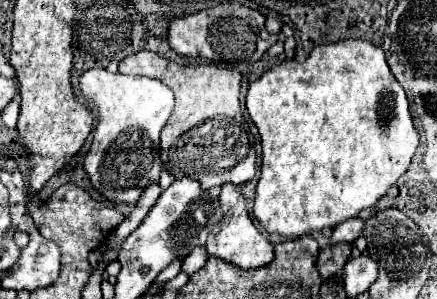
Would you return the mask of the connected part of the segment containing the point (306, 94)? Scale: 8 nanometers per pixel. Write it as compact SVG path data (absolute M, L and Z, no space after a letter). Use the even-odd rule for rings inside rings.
M366 39L316 45L304 61L286 59L250 83L246 109L262 137L262 169L254 199L254 217L266 231L300 237L314 229L336 227L356 217L392 187L408 169L418 147L408 99L394 79L384 51Z

